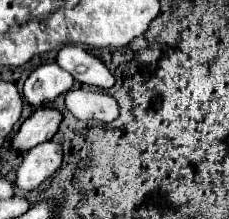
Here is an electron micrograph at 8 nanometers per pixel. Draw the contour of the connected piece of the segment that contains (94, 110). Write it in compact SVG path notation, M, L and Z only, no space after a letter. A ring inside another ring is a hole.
M76 87L66 95L66 107L78 119L96 119L102 123L110 123L118 117L118 101L106 91Z

